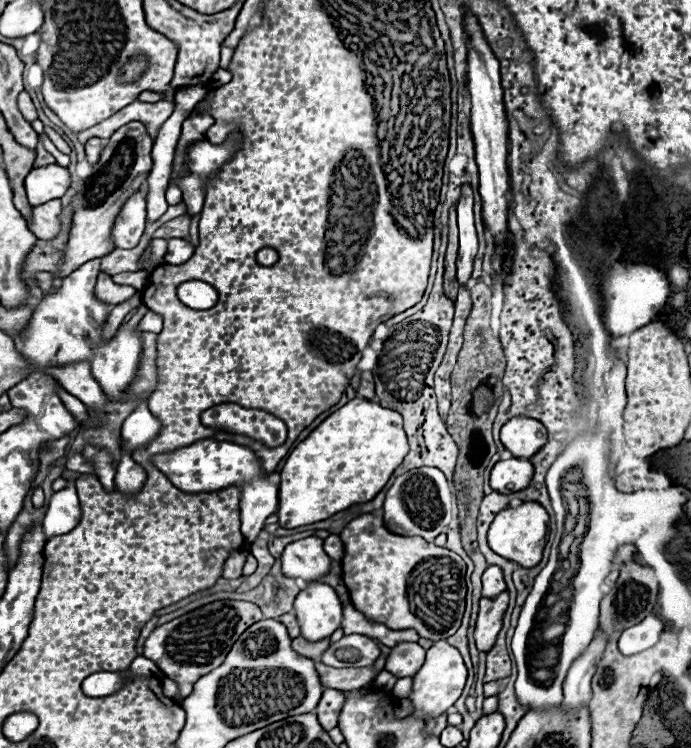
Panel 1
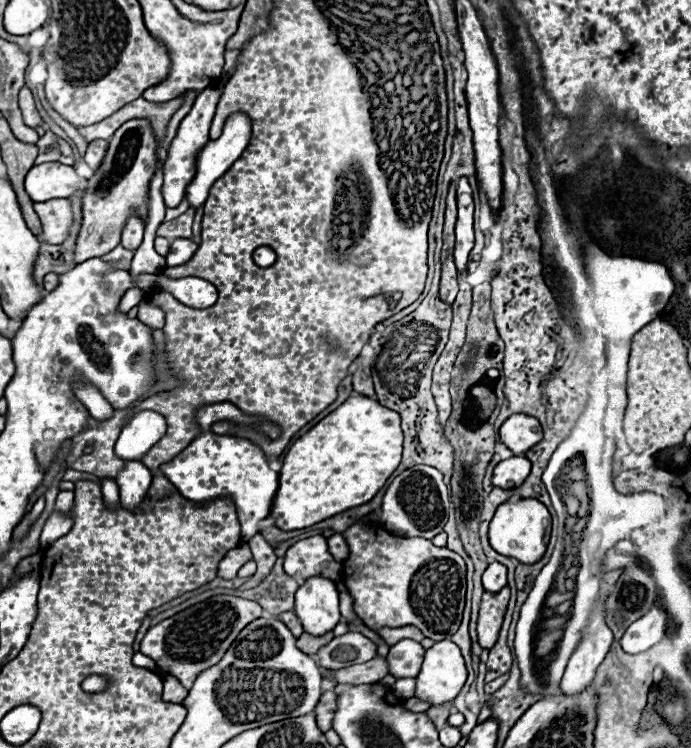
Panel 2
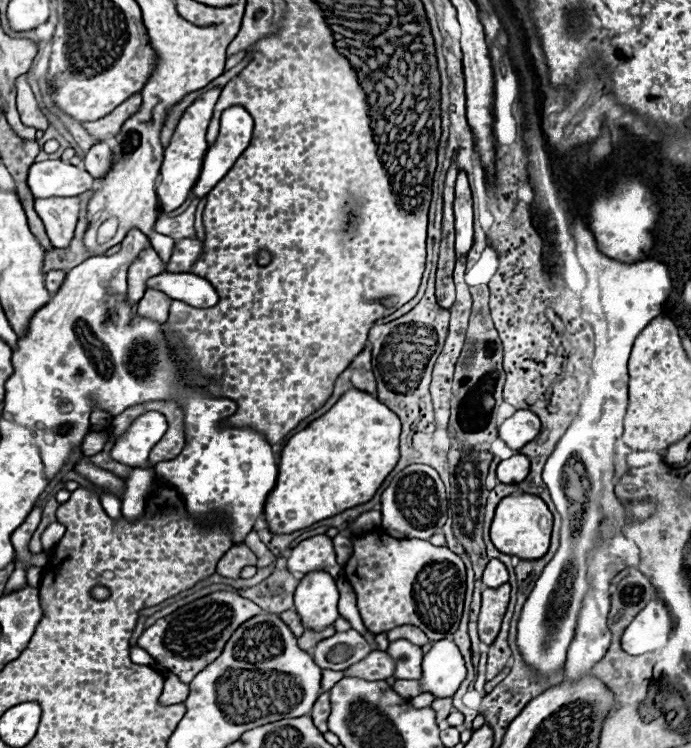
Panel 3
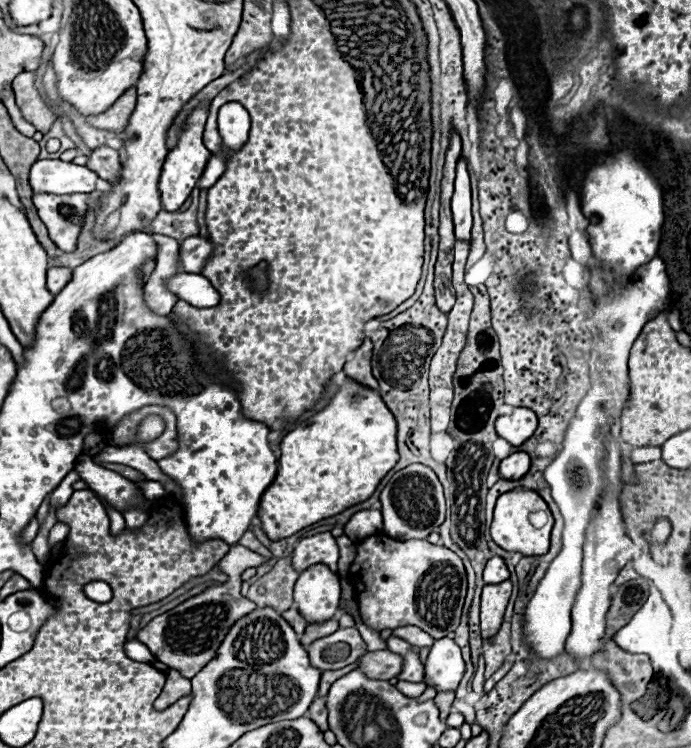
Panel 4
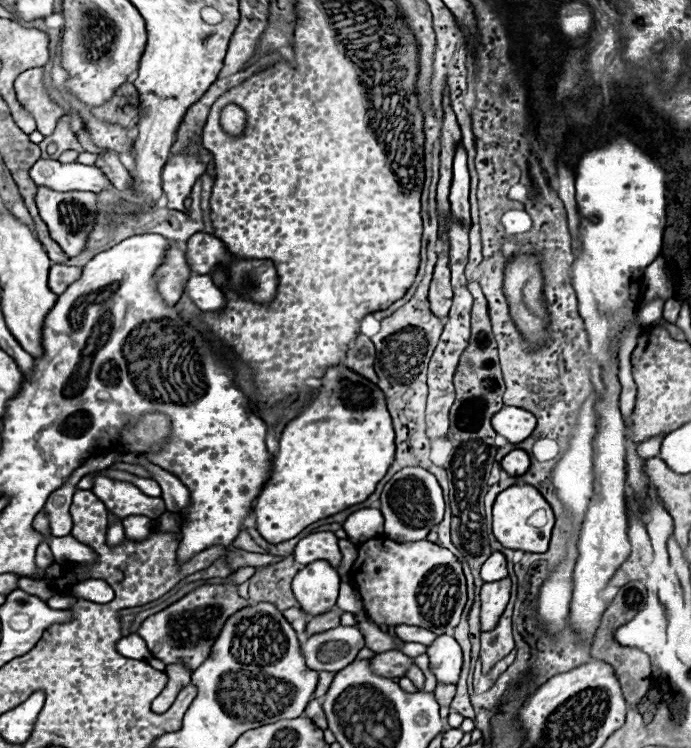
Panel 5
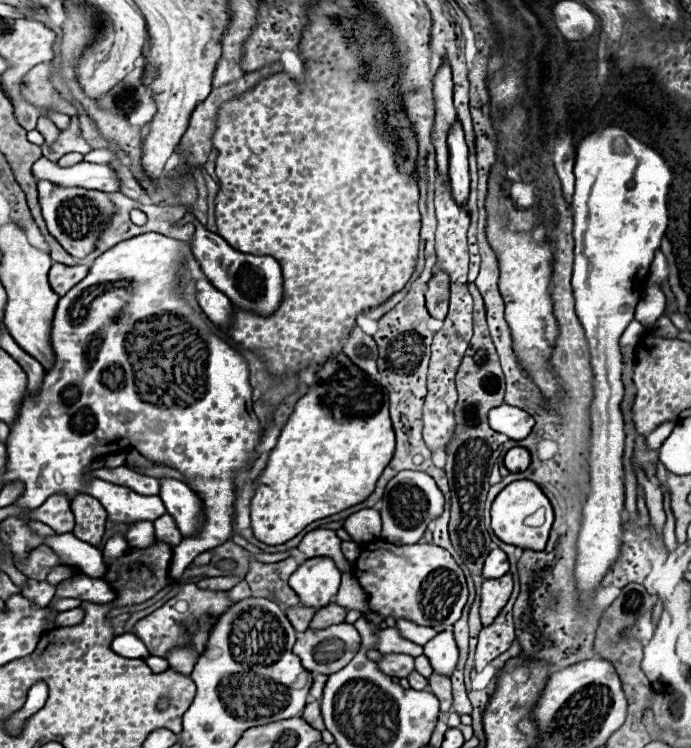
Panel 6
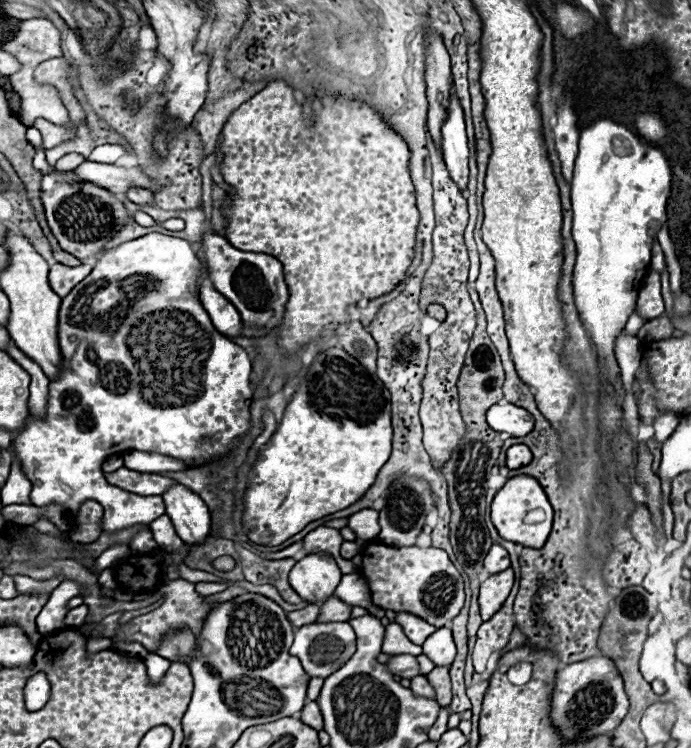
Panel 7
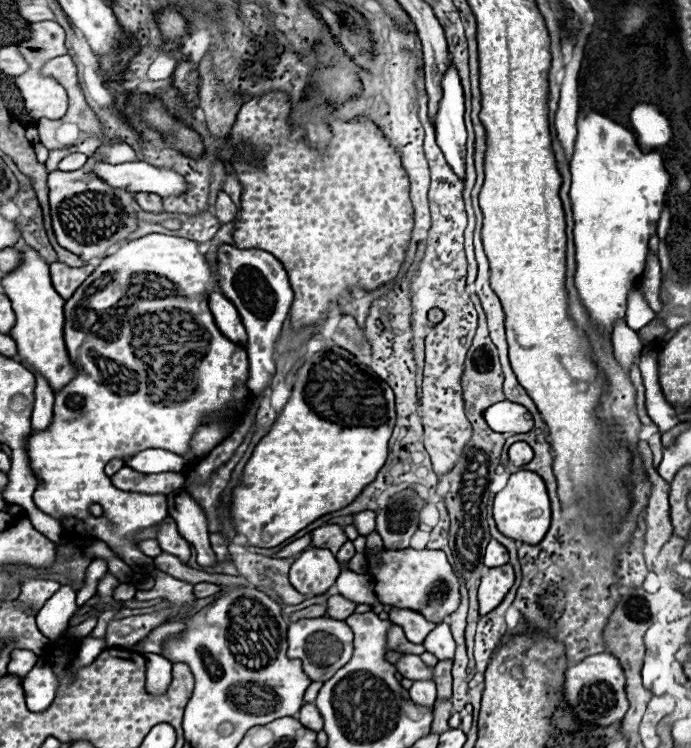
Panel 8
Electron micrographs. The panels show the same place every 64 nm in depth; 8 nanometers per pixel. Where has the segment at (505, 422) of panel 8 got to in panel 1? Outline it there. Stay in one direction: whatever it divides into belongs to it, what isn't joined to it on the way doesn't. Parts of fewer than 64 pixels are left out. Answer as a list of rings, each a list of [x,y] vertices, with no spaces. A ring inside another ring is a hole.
[[[510,418],[500,432],[500,440],[508,452],[516,458],[532,458],[546,442],[548,442],[548,432],[542,426],[542,422],[534,418]]]

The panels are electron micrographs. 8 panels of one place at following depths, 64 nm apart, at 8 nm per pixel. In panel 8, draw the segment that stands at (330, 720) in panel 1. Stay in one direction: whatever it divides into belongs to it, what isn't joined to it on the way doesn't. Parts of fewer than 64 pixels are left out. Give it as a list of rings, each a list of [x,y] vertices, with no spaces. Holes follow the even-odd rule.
[[[304,704],[302,710],[300,710],[300,714],[298,714],[298,720],[300,720],[304,726],[312,728],[314,732],[320,732],[320,730],[322,730],[322,716],[320,716],[320,712],[316,710],[314,704]]]

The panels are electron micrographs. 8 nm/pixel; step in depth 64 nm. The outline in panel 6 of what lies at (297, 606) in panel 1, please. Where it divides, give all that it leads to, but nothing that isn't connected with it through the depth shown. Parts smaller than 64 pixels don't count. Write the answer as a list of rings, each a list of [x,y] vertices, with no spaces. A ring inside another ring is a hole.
[[[312,558],[290,576],[290,586],[306,608],[320,610],[334,602],[340,588],[340,570],[328,558]]]

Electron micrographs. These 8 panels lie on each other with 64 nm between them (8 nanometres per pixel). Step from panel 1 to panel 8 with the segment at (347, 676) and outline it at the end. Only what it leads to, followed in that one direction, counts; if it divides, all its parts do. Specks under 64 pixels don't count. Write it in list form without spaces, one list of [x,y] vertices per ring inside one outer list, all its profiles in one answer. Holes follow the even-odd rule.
[[[404,654],[394,666],[408,680],[432,680],[432,668],[428,668],[416,654]]]

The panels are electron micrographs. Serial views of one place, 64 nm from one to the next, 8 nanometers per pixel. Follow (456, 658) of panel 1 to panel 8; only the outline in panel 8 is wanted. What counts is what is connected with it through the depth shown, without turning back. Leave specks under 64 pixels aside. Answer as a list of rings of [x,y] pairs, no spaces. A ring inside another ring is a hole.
[[[446,622],[438,624],[424,640],[424,648],[426,652],[434,654],[438,660],[450,660],[454,658],[454,650],[456,650],[456,644],[452,640],[452,634],[450,634],[450,626]]]

